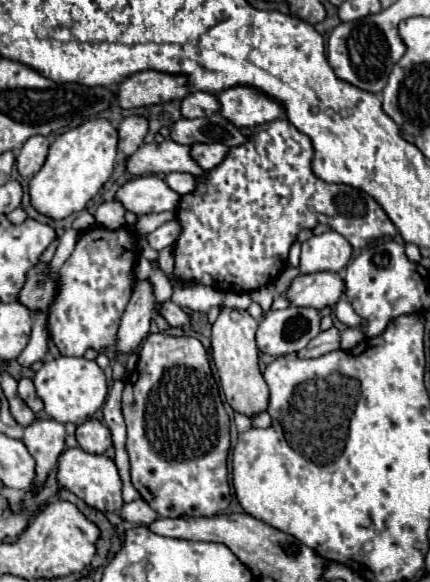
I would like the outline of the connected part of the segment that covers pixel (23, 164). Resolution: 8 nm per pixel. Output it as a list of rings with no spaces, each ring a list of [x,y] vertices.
[[[46,136],[28,138],[28,142],[20,148],[20,154],[16,158],[20,176],[26,176],[26,178],[36,176],[38,170],[42,168],[42,164],[46,162],[48,148],[50,148],[50,140]]]

